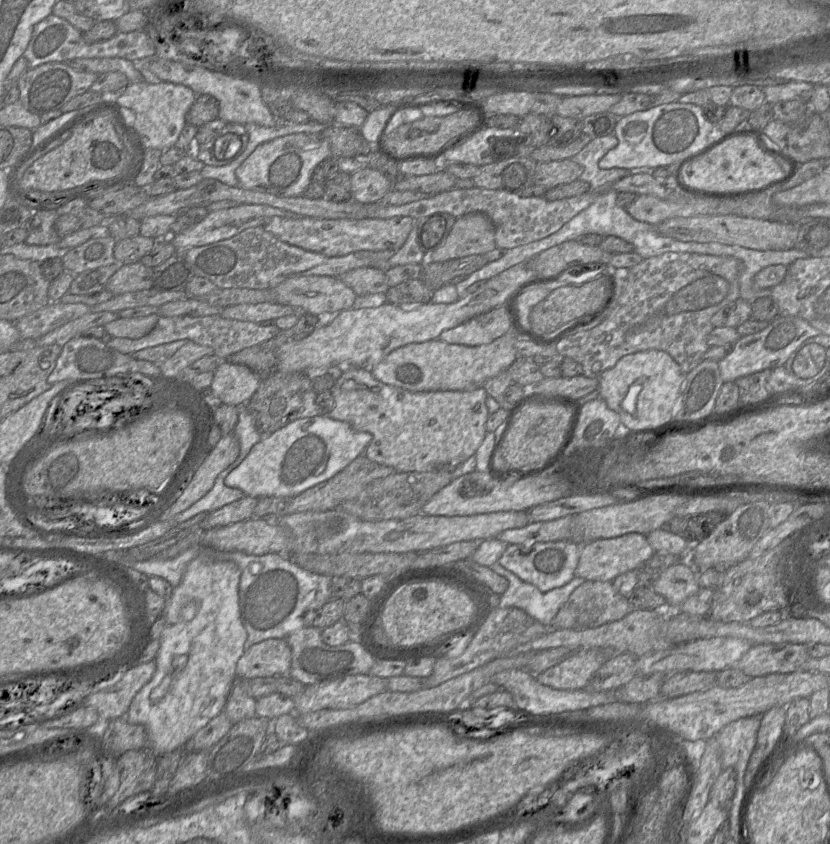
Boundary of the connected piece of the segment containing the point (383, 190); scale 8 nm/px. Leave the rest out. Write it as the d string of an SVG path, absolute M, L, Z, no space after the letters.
M369 166L352 173L350 182L351 198L362 204L380 204L391 190L391 182Z

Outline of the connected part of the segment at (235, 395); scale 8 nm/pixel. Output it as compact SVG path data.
M223 360L214 371L210 385L222 403L246 405L260 385L259 376L243 364Z

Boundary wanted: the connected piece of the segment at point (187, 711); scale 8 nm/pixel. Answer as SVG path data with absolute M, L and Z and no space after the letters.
M199 554L192 560L182 577L180 584L174 588L171 596L166 598L165 605L165 627L160 636L160 648L156 661L156 672L152 679L145 684L134 696L129 709L125 715L127 722L130 724L138 724L145 727L148 736L148 747L156 757L158 754L165 754L183 747L189 738L191 738L198 730L204 727L211 719L223 712L227 699L236 679L236 666L238 660L245 652L244 644L247 639L247 632L242 623L239 604L239 582L241 570L231 561L215 560L210 555Z

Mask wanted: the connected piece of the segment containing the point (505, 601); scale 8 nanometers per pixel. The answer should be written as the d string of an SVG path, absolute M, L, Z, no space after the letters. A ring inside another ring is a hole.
M498 562L491 565L490 568L508 581L508 588L498 596L498 607L522 609L546 626L552 626L552 621L559 609L572 592L586 581L584 578L575 576L562 587L542 592L536 586L521 580Z

